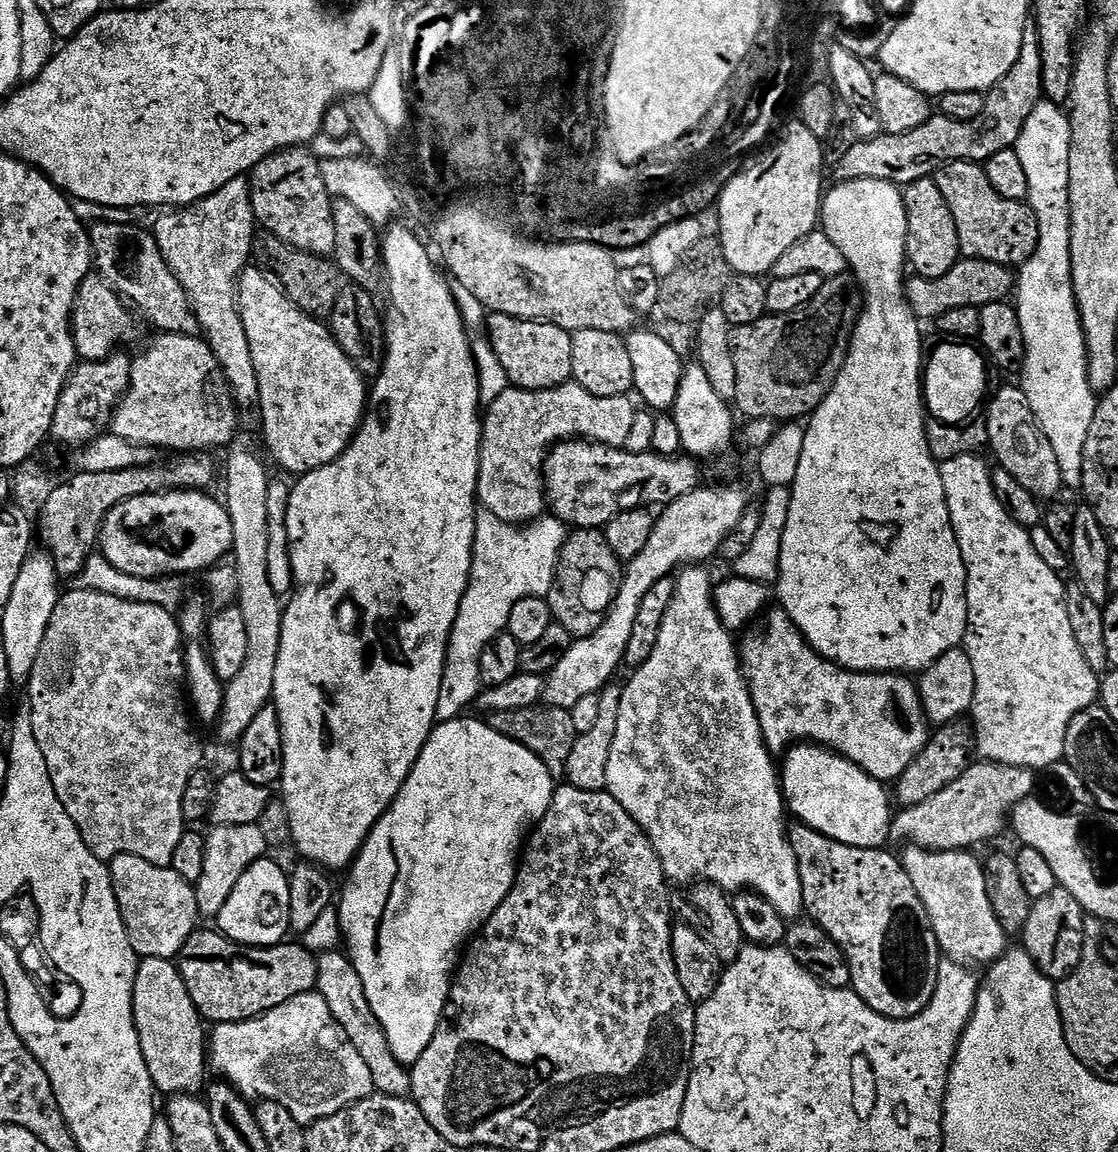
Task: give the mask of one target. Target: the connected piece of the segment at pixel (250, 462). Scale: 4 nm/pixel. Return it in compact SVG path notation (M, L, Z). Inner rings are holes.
M252 444L231 445L228 456L228 485L224 492L228 495L226 507L230 514L230 520L234 526L234 542L232 543L231 559L236 559L236 588L238 589L238 606L242 610L242 618L246 621L246 663L242 665L242 671L227 681L224 690L224 706L220 711L218 727L220 727L220 740L224 744L239 745L242 734L254 722L255 716L266 707L269 707L274 690L274 670L278 670L278 650L282 646L282 618L285 605L280 604L280 596L272 585L272 568L268 565L268 559L272 556L272 512L268 509L268 468L264 465L262 457L256 453Z

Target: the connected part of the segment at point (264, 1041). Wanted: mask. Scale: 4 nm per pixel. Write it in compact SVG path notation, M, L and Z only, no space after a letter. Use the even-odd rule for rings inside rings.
M316 990L298 998L290 998L290 1002L282 1002L282 1006L263 1012L252 1020L244 1020L240 1024L215 1025L210 1032L210 1064L245 1097L257 1095L260 1100L278 1102L286 1106L286 1110L290 1110L290 1114L294 1114L294 1118L298 1118L298 1122L305 1126L338 1114L374 1092L370 1066L366 1066L354 1042L334 1018L326 998L322 998Z

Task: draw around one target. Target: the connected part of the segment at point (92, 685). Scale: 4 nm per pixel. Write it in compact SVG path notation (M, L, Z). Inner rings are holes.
M68 590L61 595L54 618L50 618L40 657L26 686L28 700L32 703L30 719L34 738L38 738L38 746L42 746L42 755L46 757L58 802L62 802L66 814L74 818L74 826L78 826L86 846L105 862L111 862L118 854L134 854L138 858L146 858L146 862L154 862L154 866L171 868L174 850L184 837L186 821L182 814L182 794L186 794L186 782L190 782L190 778L205 763L204 748L196 737L196 728L192 725L194 716L186 699L185 651L186 637L180 630L179 619L162 606L130 602L110 594Z

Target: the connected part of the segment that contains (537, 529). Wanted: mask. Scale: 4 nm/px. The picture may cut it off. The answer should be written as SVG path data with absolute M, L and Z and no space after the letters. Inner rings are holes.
M477 511L472 573L452 627L452 636L448 639L448 657L444 663L436 711L439 723L459 720L467 713L464 711L468 707L471 709L475 705L482 691L482 650L486 650L490 641L507 629L514 602L522 602L522 598L527 596L547 597L556 580L556 564L560 561L560 551L568 533L566 525L551 514L545 514L527 526L517 526L502 522L502 518L494 518L494 514L488 511Z

